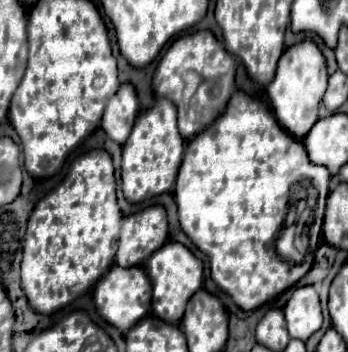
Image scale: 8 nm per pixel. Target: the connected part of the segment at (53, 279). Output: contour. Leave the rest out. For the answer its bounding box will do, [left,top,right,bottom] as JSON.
[22,149,122,315]

